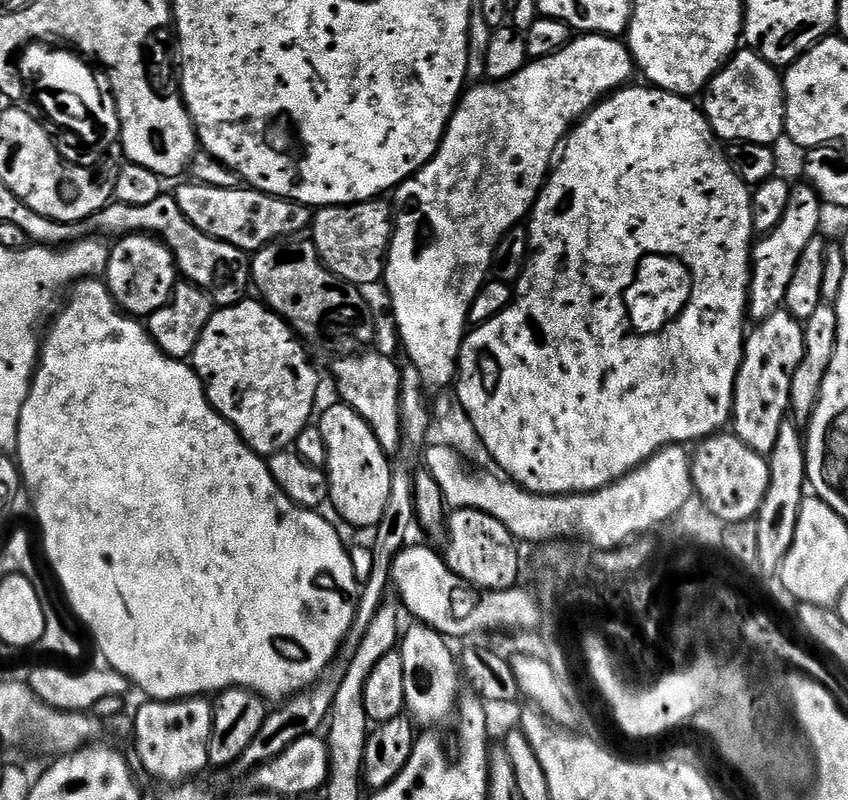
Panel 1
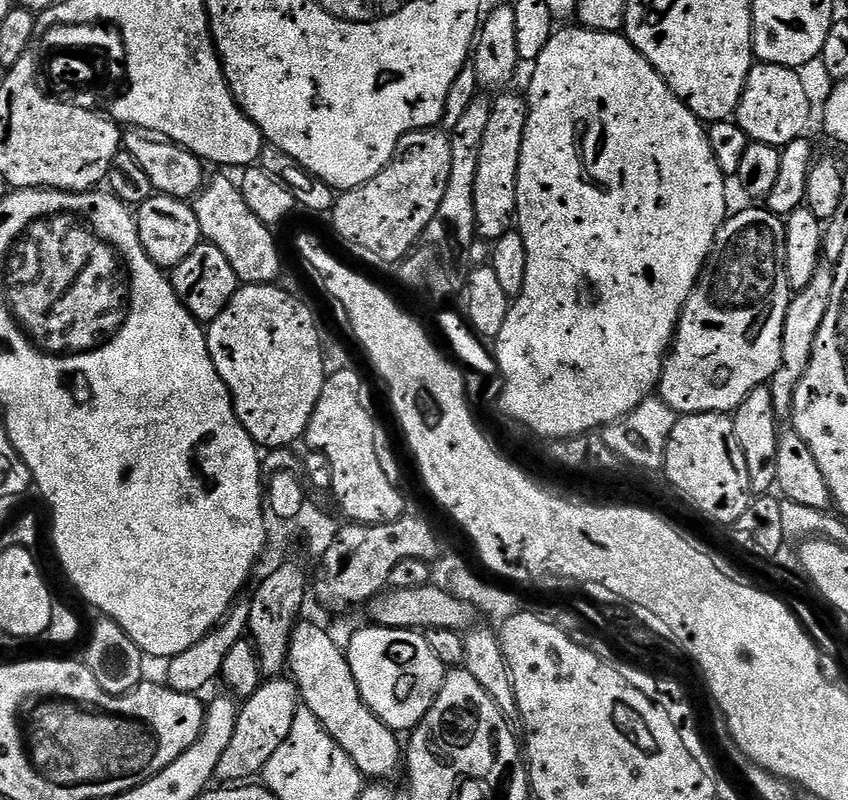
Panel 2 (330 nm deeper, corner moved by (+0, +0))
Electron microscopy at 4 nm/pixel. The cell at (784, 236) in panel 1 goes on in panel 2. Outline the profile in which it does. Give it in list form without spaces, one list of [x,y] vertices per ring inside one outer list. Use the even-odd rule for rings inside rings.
[[[752,207],[756,208],[744,208],[737,216],[736,213],[729,215],[724,225],[720,227],[720,233],[716,236],[716,244],[712,248],[710,270],[705,271],[701,275],[700,281],[696,283],[696,288],[686,302],[684,313],[680,315],[680,325],[676,327],[676,335],[672,341],[670,355],[664,362],[664,369],[660,375],[660,383],[658,385],[659,399],[665,400],[678,414],[690,412],[722,412],[731,414],[748,397],[750,390],[767,385],[771,381],[774,370],[778,370],[778,362],[782,362],[782,326],[786,326],[786,310],[790,306],[794,295],[786,278],[785,221],[768,211],[767,207]]]

